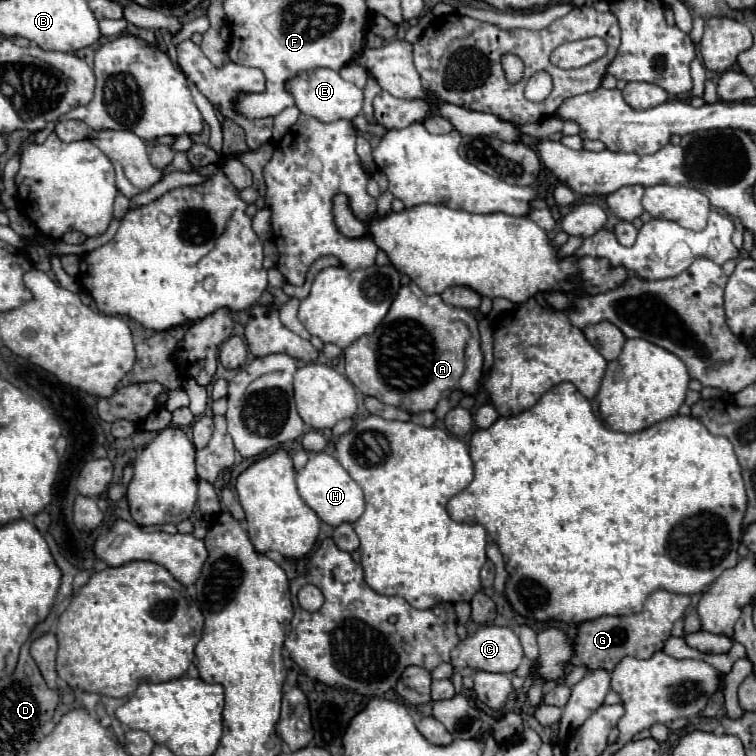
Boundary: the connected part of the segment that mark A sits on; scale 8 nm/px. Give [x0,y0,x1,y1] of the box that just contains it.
[345,282,483,414]

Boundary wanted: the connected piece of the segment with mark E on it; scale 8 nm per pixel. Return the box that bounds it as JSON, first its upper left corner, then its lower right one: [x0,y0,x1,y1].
[285,68,363,122]

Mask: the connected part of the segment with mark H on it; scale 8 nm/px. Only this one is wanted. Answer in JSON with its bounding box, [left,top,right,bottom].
[297,452,365,526]

